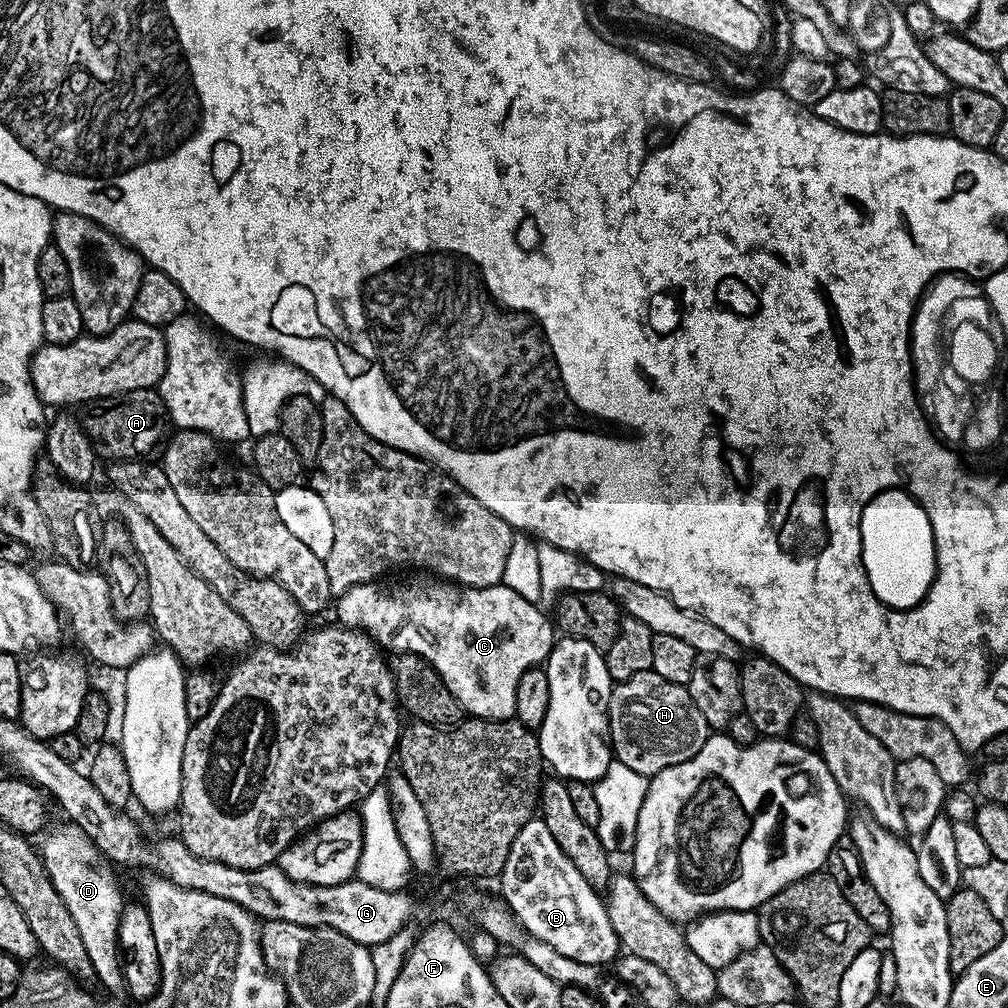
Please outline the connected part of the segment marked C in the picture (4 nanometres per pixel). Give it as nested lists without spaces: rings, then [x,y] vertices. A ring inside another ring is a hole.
[[[428,578],[425,584],[400,584],[397,588],[383,588],[383,583],[373,582],[371,584],[359,584],[350,591],[342,593],[335,601],[334,609],[340,615],[339,623],[346,628],[363,630],[380,645],[381,649],[389,653],[413,652],[415,656],[420,656],[435,672],[444,679],[450,694],[458,698],[458,702],[463,706],[465,713],[469,717],[481,720],[510,720],[516,713],[514,697],[517,694],[518,679],[530,667],[535,667],[545,663],[556,641],[556,628],[553,621],[541,611],[537,604],[532,604],[523,598],[516,590],[510,590],[502,582],[490,588],[465,588],[455,582],[445,582],[440,578]]]

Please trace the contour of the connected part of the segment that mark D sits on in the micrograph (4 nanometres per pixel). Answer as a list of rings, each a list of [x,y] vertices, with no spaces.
[[[64,822],[61,828],[50,832],[43,837],[45,838],[44,850],[42,849],[43,869],[48,873],[54,890],[61,896],[66,909],[70,910],[70,915],[74,918],[75,925],[78,926],[82,943],[86,946],[86,953],[89,954],[93,966],[95,979],[99,982],[101,980],[112,991],[109,993],[116,994],[116,991],[124,988],[124,969],[120,945],[116,939],[126,897],[120,893],[120,888],[112,877],[113,869],[102,862],[94,842],[78,825]]]

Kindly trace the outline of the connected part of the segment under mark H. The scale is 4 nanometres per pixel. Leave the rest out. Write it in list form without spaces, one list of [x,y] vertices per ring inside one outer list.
[[[650,671],[634,674],[634,678],[613,687],[608,703],[608,735],[615,759],[651,778],[670,766],[690,762],[706,746],[710,729],[685,685],[666,682]]]

